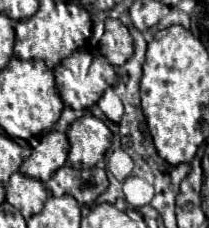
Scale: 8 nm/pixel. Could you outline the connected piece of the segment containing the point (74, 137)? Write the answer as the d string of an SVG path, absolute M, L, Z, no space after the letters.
M83 115L81 119L71 123L67 137L71 143L67 161L75 169L87 169L103 159L105 151L111 147L113 133L101 119Z

